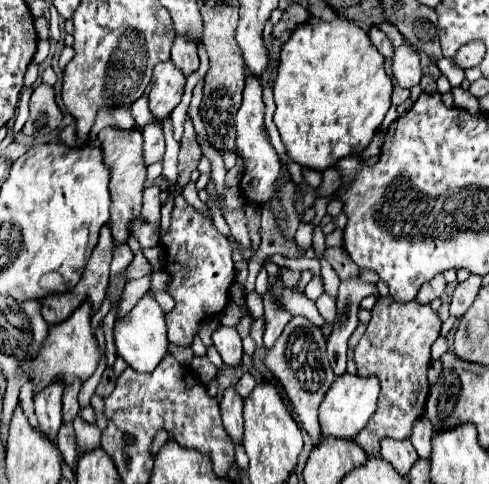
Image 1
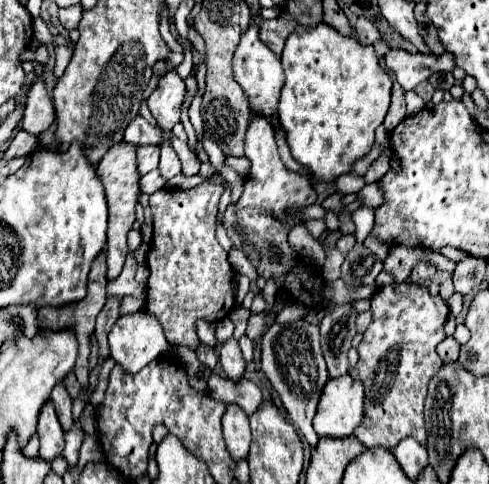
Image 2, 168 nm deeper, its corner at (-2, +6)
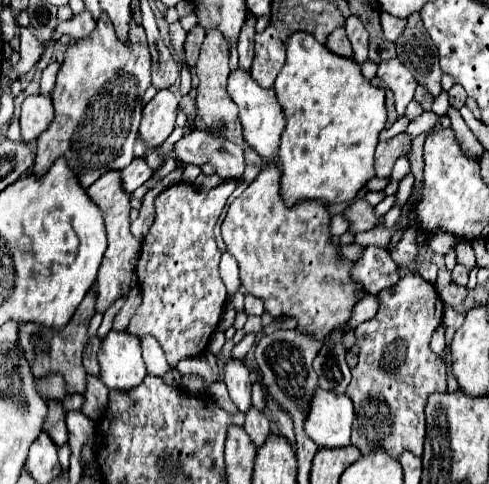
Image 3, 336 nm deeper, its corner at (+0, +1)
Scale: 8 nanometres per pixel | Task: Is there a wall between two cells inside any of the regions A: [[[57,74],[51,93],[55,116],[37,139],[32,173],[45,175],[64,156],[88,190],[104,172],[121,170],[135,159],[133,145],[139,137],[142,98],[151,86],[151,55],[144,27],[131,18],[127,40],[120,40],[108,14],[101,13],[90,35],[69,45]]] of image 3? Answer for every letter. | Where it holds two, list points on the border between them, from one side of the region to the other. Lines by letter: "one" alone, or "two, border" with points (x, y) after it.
A: one

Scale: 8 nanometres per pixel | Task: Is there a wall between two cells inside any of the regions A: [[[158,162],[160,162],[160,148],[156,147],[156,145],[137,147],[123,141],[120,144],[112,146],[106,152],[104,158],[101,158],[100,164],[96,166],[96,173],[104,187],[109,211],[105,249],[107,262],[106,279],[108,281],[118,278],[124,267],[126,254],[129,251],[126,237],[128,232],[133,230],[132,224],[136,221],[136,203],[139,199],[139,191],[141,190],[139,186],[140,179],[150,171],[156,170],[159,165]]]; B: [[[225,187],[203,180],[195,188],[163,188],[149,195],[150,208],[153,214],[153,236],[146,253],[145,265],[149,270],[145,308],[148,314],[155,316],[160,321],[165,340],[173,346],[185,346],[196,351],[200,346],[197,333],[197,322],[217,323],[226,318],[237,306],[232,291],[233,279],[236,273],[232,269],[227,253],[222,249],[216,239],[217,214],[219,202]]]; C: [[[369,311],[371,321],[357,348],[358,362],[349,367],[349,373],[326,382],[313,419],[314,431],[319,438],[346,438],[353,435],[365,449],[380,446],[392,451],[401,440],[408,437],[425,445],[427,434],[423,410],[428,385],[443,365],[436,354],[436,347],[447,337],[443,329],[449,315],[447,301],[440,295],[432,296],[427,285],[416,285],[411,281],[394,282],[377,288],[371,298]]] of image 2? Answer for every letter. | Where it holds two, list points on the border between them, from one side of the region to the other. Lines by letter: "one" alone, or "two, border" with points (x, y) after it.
A: two, border (137, 147), (135, 149), (136, 169), (141, 176)
B: one
C: two, border (349, 372), (363, 385), (363, 419), (353, 431), (353, 435)

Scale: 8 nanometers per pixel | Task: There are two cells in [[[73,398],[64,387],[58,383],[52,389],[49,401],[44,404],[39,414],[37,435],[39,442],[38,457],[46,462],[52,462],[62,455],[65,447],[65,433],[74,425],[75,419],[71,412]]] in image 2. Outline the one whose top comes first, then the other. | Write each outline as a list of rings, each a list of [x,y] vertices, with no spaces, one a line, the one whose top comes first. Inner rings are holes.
[[[58,383],[52,389],[52,393],[49,401],[52,402],[58,421],[60,421],[60,427],[67,433],[70,427],[74,425],[75,419],[71,412],[73,406],[73,398],[71,398],[64,387],[64,383]]]
[[[47,401],[40,411],[37,435],[40,440],[38,457],[46,462],[52,462],[62,455],[65,447],[65,432],[60,427],[60,421],[51,401]]]

